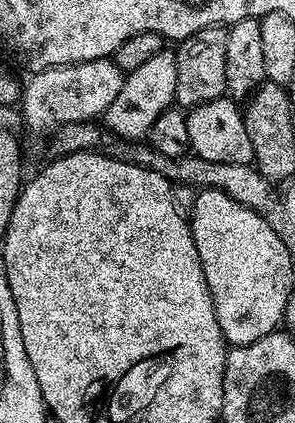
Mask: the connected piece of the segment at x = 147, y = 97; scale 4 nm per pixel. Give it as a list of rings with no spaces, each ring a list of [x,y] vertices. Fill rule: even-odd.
[[[163,47],[159,53],[152,55],[152,59],[147,59],[141,67],[136,67],[136,71],[125,74],[120,95],[112,99],[112,107],[105,111],[105,128],[130,141],[143,140],[149,134],[152,123],[156,123],[162,112],[175,104],[175,95],[176,59],[169,48]]]

